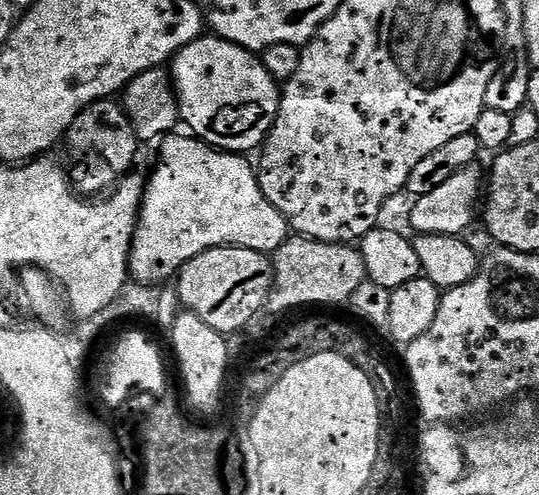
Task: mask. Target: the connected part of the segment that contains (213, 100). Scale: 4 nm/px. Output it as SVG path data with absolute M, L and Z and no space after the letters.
M203 34L184 46L175 55L168 71L172 77L174 93L178 96L178 115L183 125L187 124L189 131L197 139L211 144L223 152L235 154L250 154L250 151L261 149L266 141L266 135L272 130L278 113L280 99L280 84L268 74L261 59L249 48L241 48L223 40L220 36Z

